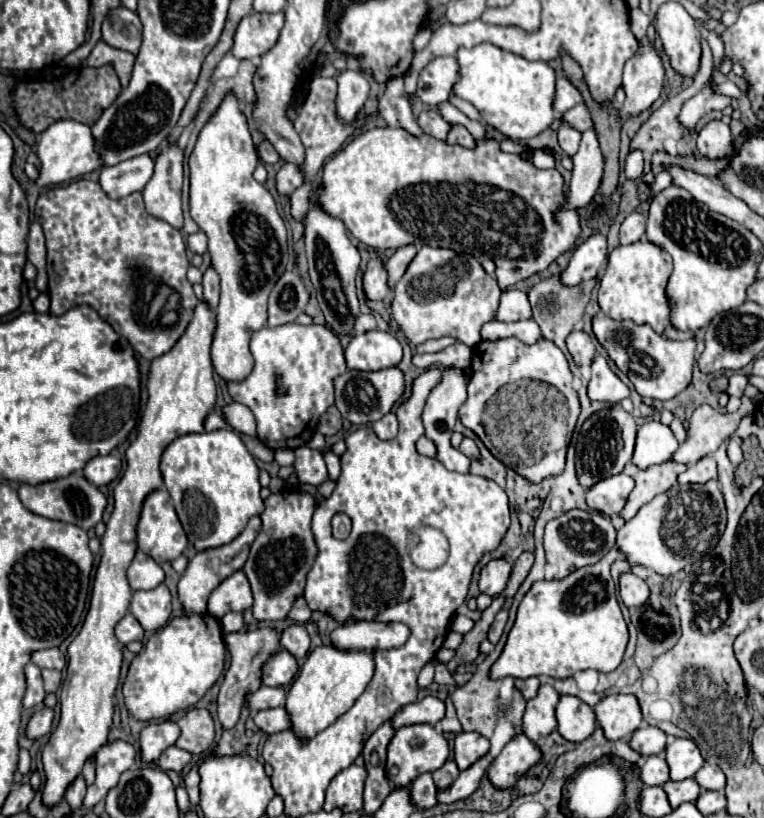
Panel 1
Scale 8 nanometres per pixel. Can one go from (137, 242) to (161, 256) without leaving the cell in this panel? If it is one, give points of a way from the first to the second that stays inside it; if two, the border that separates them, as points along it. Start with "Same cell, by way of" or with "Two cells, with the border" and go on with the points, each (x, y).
Same cell, by way of (137, 244)

